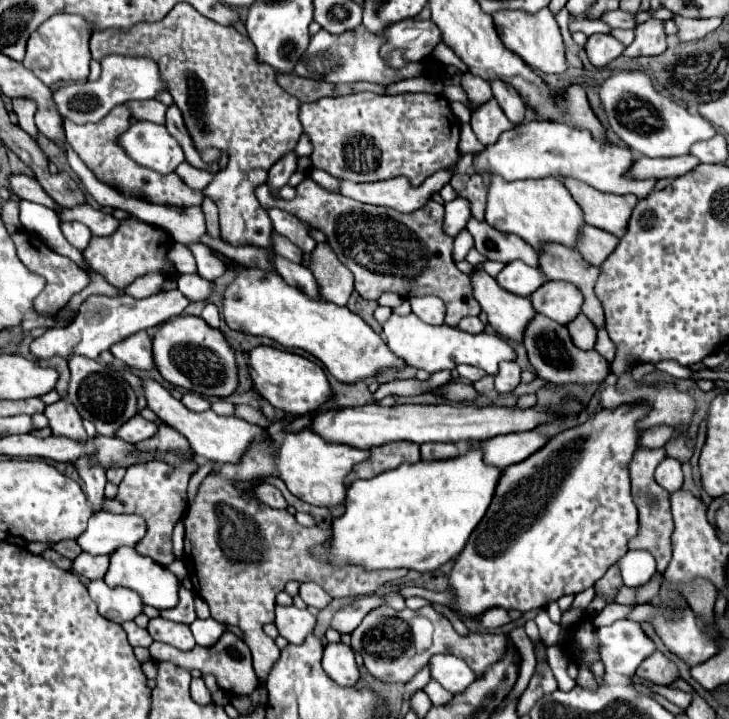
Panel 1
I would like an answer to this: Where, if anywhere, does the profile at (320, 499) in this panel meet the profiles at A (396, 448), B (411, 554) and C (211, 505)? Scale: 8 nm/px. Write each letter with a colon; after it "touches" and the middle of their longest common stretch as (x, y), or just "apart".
A: touches (354, 466)
B: touches (343, 493)
C: touches (275, 463)

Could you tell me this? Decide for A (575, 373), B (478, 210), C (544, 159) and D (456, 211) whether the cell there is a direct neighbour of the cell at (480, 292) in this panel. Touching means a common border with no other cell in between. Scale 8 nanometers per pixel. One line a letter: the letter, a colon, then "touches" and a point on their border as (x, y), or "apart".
A: touches (526, 328)
B: apart
C: apart
D: apart

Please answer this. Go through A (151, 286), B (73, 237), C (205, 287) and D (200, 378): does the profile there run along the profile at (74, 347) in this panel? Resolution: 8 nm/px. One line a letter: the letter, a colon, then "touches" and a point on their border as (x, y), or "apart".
A: touches (141, 297)
B: apart
C: touches (183, 294)
D: touches (171, 318)

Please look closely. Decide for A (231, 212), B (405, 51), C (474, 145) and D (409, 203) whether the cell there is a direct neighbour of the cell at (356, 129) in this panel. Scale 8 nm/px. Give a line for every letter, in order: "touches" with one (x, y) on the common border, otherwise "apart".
A: touches (300, 119)
B: apart
C: touches (458, 140)
D: touches (394, 177)

